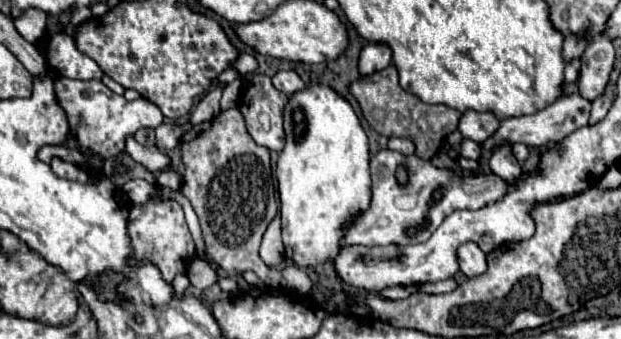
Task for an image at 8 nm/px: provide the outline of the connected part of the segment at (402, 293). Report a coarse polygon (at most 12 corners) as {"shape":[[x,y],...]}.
{"shape":[[418,285],[390,287],[382,295],[386,299],[406,299],[418,291]]}

